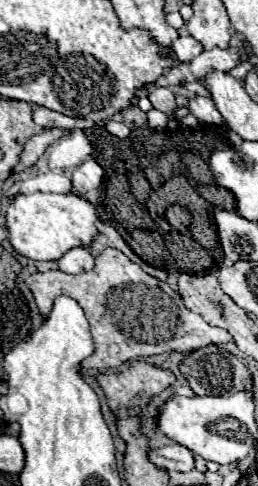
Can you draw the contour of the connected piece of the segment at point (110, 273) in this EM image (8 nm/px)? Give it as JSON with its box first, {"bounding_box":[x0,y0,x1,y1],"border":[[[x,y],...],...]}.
{"bounding_box":[26,248,232,370],"border":[[[104,248],[102,254],[96,258],[96,266],[90,272],[84,272],[84,274],[66,274],[66,272],[60,272],[60,270],[48,270],[44,274],[36,272],[36,274],[26,278],[26,284],[30,286],[42,316],[46,316],[50,312],[52,302],[58,294],[66,294],[66,296],[78,300],[78,304],[84,308],[86,318],[90,322],[94,346],[96,346],[94,354],[88,356],[82,362],[84,368],[94,368],[94,370],[120,368],[126,362],[132,362],[132,360],[138,360],[138,358],[148,358],[152,354],[164,354],[168,350],[190,354],[190,352],[194,352],[202,346],[222,344],[222,342],[232,340],[232,336],[226,330],[208,326],[198,314],[188,310],[184,306],[182,296],[176,290],[172,290],[168,282],[162,282],[162,280],[150,276],[138,264],[134,264],[124,252],[120,252],[116,248]]]}

